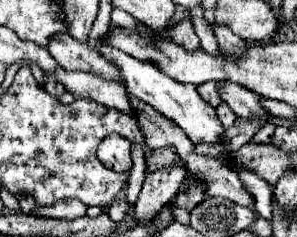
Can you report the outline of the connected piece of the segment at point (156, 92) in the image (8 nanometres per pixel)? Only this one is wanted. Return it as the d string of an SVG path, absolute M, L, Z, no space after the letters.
M99 45L99 49L101 49L101 55L111 59L119 67L121 77L125 79L127 91L133 93L143 103L157 109L163 117L169 117L171 121L175 121L193 143L213 143L213 145L225 143L225 129L223 129L215 109L207 101L201 99L195 85L173 81L169 75L161 73L153 63L137 61L135 57L129 57L127 53L121 53L119 49L113 49L109 45Z

